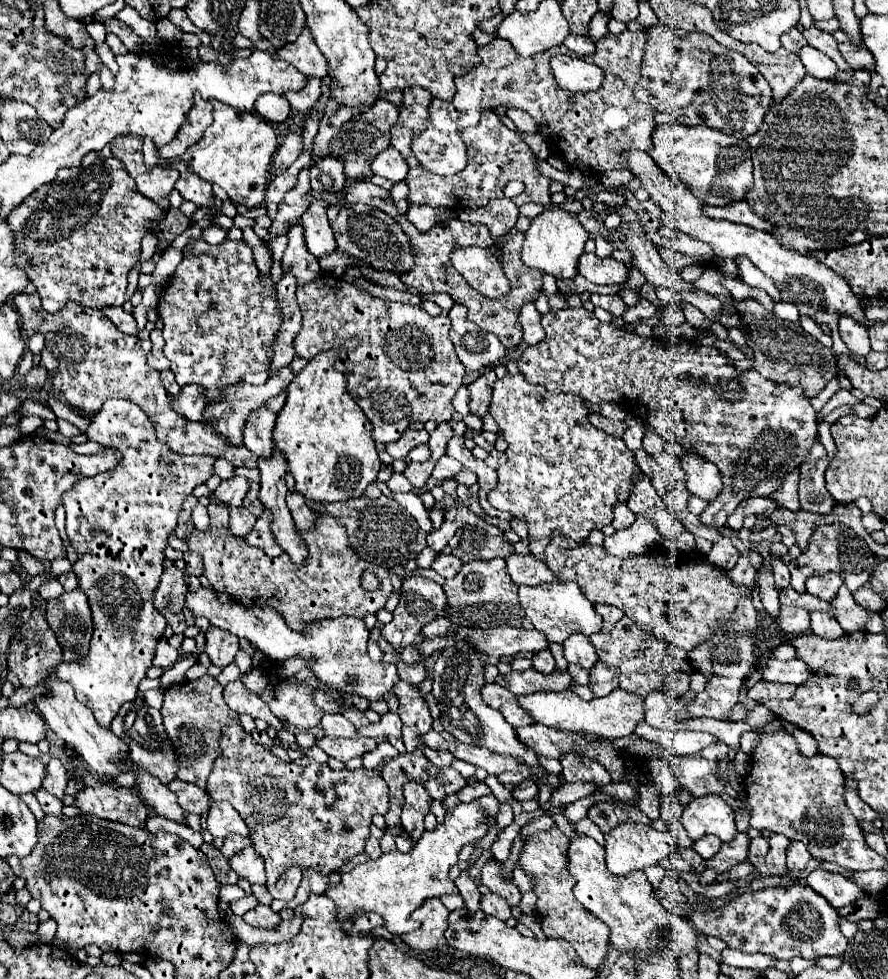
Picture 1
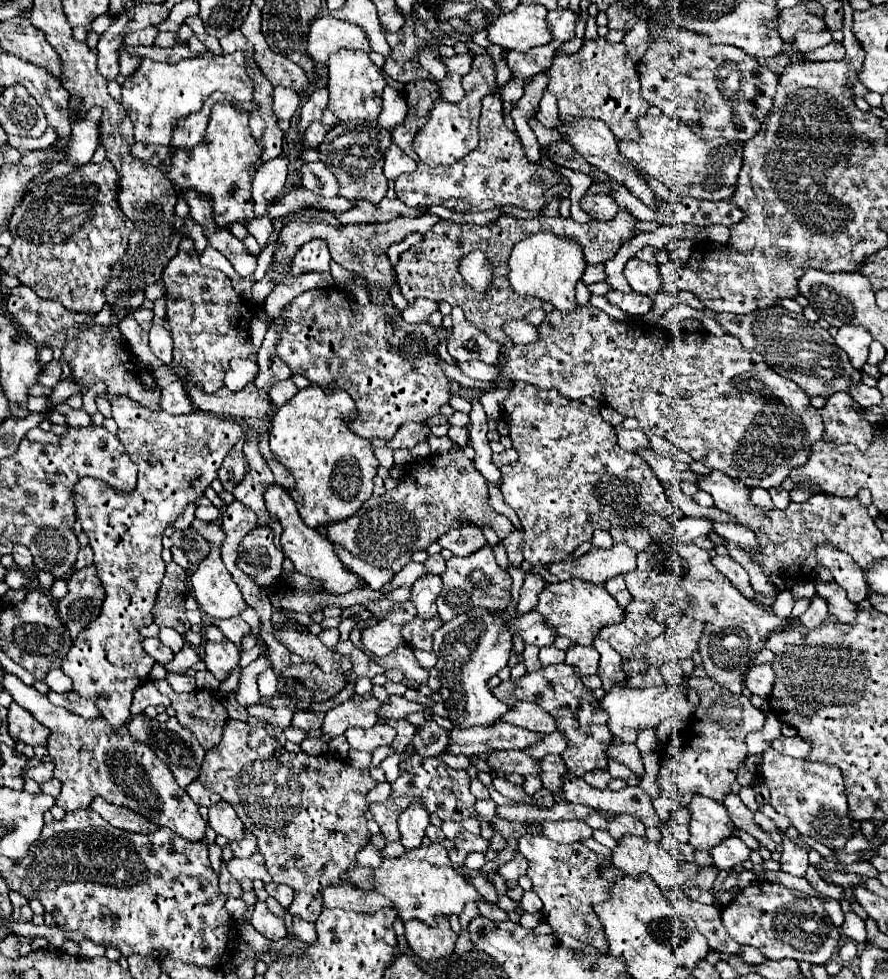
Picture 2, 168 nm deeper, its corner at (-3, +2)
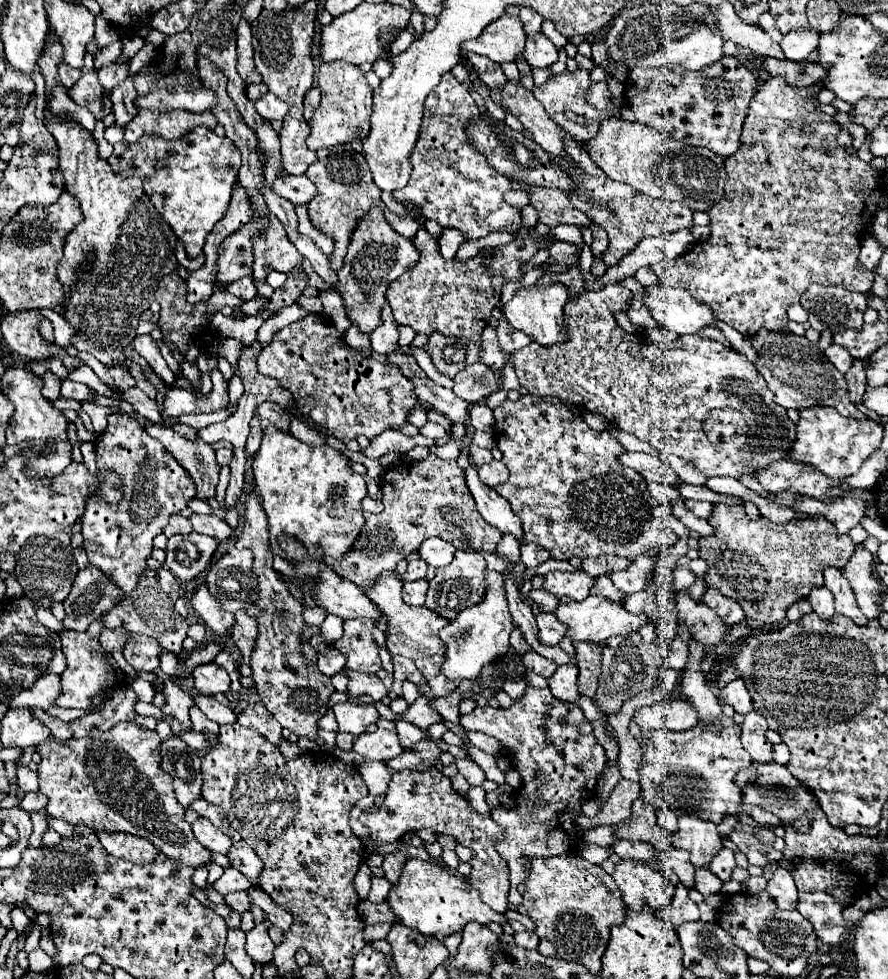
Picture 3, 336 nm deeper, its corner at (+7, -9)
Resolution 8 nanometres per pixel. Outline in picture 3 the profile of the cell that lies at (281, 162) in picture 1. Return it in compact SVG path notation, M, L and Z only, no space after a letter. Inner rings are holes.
M259 214L255 220L241 226L235 234L227 236L217 250L217 276L215 286L225 288L237 278L251 276L253 270L253 246L251 238L265 230L267 218Z

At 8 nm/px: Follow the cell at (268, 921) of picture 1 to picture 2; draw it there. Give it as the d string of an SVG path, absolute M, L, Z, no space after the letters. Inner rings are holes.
M257 903L251 915L251 925L269 941L279 941L283 937L287 937L287 929L285 929L285 921L283 917L273 915L265 903Z

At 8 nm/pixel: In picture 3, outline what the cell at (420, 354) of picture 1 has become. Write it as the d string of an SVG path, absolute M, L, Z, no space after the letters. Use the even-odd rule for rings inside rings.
M309 314L281 328L273 342L257 358L259 374L275 378L293 394L297 410L325 426L337 440L367 436L369 440L389 428L407 422L409 408L417 406L413 384L393 364L363 358L359 352L341 348L341 332L323 324L319 314Z

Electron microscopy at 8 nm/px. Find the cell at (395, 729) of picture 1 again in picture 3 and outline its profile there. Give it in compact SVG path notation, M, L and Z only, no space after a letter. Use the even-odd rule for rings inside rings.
M365 760L359 766L359 772L369 788L371 796L383 796L387 792L387 784L391 780L391 772L387 768L385 762L377 762L377 760Z

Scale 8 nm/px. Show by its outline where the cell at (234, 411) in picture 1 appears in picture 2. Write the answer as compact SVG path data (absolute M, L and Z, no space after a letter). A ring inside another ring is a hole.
M115 397L111 405L113 419L119 427L117 437L127 447L131 461L137 463L139 479L137 487L129 493L115 491L113 487L107 487L107 483L95 477L83 477L75 485L75 515L81 521L85 535L89 537L89 545L95 555L93 565L105 589L105 601L101 607L101 615L75 639L61 669L67 677L71 677L73 691L85 699L91 699L99 707L101 717L113 727L119 727L125 725L131 717L133 693L137 687L149 681L151 667L155 665L151 655L143 651L143 635L139 631L141 627L155 623L153 607L159 583L165 575L165 561L161 559L163 531L183 513L187 503L197 501L203 491L211 485L211 481L217 477L217 469L227 457L227 451L231 451L239 437L243 437L243 427L231 417L205 411L195 411L191 415L167 415L165 411L153 413L127 397Z

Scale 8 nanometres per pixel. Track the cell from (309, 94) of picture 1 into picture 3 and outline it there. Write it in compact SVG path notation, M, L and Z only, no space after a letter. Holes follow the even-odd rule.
M245 20L239 22L237 28L237 72L247 84L261 82L261 74L257 74L253 64L253 46L251 46L251 28Z

